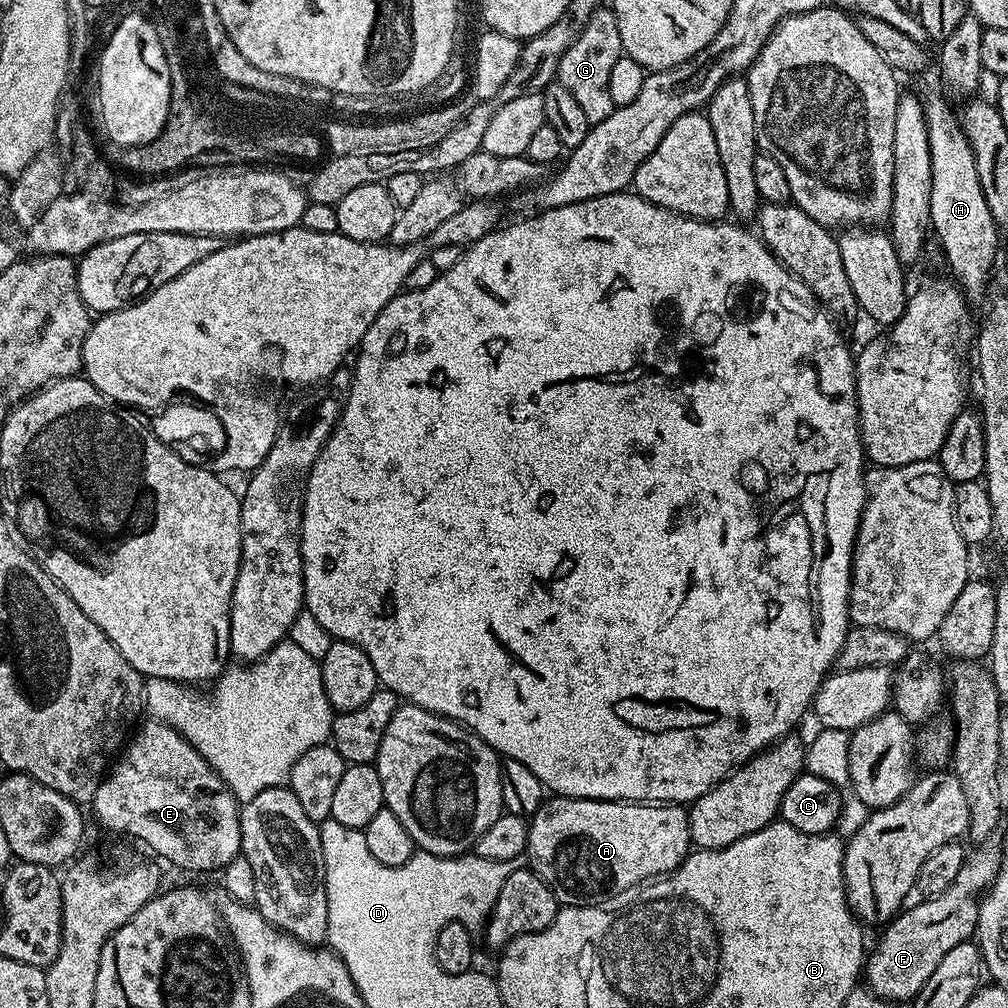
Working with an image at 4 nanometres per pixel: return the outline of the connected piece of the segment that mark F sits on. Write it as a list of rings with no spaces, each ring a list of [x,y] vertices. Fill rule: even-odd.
[[[977,847],[977,852],[965,859],[958,878],[954,878],[954,882],[950,882],[942,894],[921,899],[921,904],[913,908],[905,907],[899,915],[888,921],[881,931],[885,932],[881,934],[876,949],[867,953],[862,969],[866,980],[868,976],[866,987],[869,992],[883,1000],[911,1001],[918,990],[922,990],[926,978],[934,974],[938,962],[946,958],[948,951],[975,937],[980,898],[994,882],[1000,869],[1001,849],[990,847]]]

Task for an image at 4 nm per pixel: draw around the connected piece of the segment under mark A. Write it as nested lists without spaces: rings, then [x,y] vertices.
[[[557,796],[545,799],[538,811],[530,817],[528,825],[528,847],[526,849],[526,860],[533,872],[541,876],[546,886],[556,896],[561,905],[569,908],[590,908],[603,905],[611,896],[624,892],[627,888],[635,889],[645,882],[651,882],[661,876],[667,876],[683,862],[690,849],[693,847],[688,825],[688,812],[678,804],[654,804],[651,802],[617,802],[614,800],[579,800],[573,796]]]

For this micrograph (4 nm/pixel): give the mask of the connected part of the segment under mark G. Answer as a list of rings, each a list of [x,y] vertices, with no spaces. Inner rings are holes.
[[[608,6],[590,14],[590,22],[586,22],[582,34],[578,34],[570,50],[562,54],[562,62],[556,71],[556,80],[562,86],[566,86],[570,94],[574,94],[578,106],[582,106],[582,114],[586,114],[589,125],[610,118],[610,114],[616,109],[614,98],[610,98],[610,69],[623,55],[622,34],[618,34],[616,15]]]

